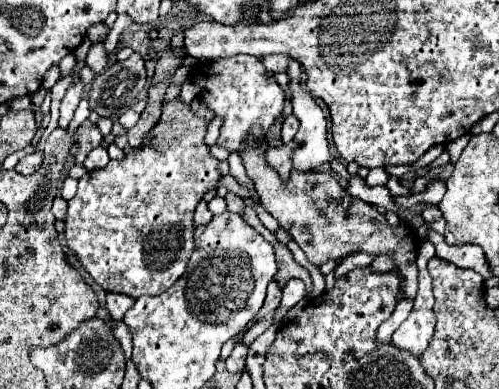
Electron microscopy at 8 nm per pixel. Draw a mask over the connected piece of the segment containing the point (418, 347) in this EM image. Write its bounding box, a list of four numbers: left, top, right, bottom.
[392,241,434,357]

